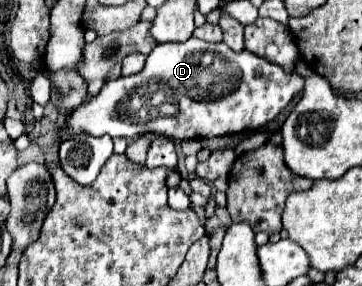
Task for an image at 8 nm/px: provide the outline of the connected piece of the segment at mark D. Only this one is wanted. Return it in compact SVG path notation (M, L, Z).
M192 36L186 42L158 44L146 58L146 66L140 74L106 82L96 96L86 98L80 106L70 110L58 130L58 142L70 138L72 132L136 138L136 114L158 114L144 122L144 130L174 140L258 130L276 118L302 88L302 76L294 72L286 74L274 62L254 56L248 50L232 52L224 42L210 44Z

